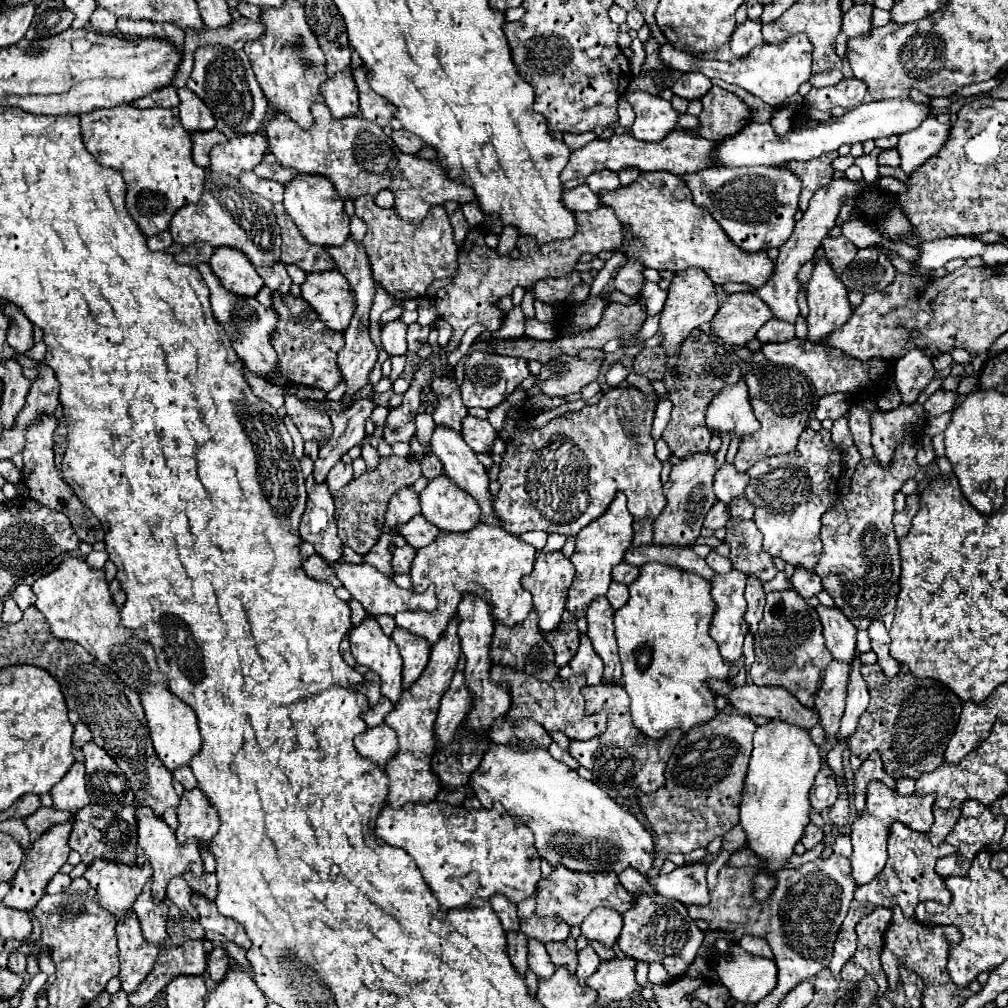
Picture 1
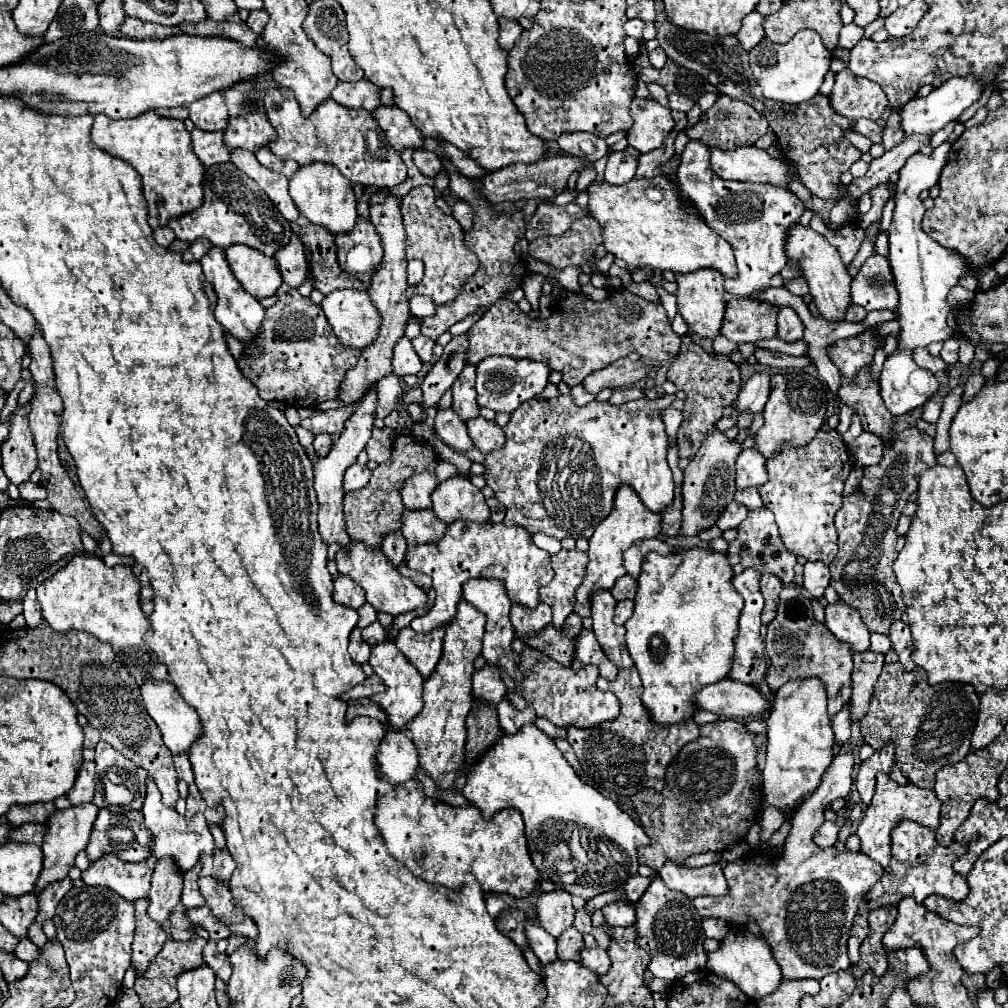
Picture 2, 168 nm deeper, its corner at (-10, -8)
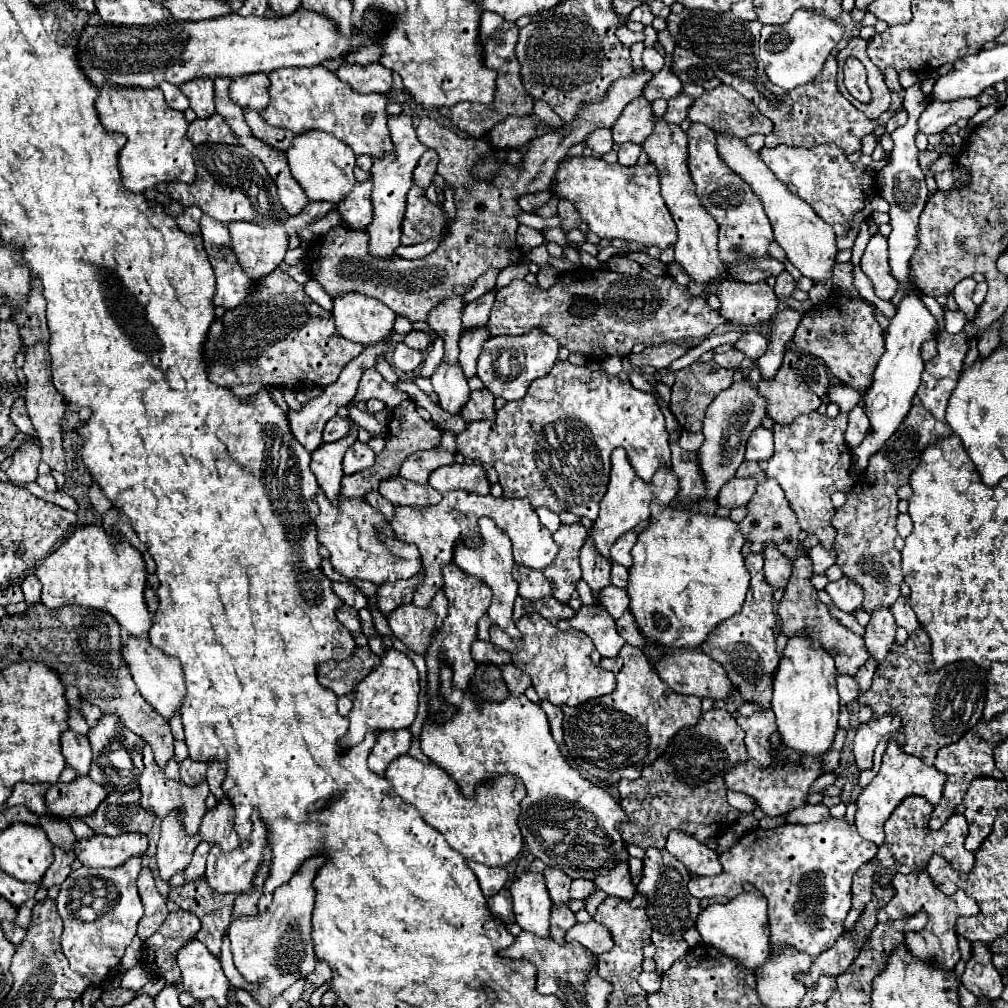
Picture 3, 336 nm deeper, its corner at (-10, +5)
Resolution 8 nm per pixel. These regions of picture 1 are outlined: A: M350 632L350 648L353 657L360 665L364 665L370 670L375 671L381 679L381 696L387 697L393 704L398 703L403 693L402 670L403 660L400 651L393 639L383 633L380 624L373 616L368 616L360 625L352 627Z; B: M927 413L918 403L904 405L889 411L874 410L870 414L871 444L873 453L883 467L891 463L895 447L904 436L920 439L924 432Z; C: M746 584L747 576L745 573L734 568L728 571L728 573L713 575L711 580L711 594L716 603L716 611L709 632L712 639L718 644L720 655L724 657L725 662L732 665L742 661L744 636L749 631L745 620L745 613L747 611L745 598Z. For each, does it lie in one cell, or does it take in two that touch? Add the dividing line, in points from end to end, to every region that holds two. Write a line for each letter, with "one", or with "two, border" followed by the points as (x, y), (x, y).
A: one
B: one
C: one

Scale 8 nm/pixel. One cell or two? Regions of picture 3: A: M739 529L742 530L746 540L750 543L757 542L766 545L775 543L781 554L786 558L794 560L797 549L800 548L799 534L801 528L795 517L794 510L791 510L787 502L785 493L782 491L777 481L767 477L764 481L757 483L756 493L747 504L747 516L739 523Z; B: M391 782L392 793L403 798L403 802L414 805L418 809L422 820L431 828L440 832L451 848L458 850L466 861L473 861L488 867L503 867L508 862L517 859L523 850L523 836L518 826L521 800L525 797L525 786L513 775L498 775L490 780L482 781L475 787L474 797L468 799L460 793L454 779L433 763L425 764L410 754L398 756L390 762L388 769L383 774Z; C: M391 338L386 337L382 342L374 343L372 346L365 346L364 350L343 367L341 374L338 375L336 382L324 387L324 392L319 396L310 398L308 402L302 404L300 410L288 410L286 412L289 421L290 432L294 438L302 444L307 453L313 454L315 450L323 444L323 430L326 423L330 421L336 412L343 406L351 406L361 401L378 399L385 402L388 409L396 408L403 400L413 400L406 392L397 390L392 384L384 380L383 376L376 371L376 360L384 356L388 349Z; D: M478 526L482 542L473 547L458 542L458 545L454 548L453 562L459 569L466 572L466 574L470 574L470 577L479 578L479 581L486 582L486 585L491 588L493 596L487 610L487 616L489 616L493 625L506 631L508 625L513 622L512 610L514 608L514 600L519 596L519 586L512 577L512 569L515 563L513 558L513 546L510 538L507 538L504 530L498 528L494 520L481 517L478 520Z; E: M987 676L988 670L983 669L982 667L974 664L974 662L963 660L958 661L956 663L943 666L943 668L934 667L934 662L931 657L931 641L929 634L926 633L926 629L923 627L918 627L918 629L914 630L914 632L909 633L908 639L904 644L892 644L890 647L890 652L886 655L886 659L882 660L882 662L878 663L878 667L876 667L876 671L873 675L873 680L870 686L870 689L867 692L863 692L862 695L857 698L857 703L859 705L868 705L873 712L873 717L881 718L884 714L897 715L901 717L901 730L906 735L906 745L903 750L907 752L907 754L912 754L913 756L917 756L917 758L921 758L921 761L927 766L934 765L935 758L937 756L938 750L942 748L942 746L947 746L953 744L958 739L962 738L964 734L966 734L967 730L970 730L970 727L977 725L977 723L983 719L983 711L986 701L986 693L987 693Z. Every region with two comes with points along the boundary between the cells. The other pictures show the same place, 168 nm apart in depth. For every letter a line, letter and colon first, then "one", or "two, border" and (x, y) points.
A: one
B: one
C: two, border (373, 368), (369, 367), (361, 374), (355, 396), (350, 402), (351, 404)
D: one
E: one

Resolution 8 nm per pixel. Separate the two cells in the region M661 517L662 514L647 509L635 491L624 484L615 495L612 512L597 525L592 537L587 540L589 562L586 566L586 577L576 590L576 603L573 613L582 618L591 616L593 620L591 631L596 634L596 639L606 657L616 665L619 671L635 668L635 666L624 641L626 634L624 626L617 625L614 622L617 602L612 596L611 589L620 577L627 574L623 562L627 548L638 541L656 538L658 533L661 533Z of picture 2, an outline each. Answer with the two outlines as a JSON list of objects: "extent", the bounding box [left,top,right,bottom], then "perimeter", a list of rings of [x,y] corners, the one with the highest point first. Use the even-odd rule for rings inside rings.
[{"extent":[574,484,662,618],"perimeter":[[[624,484],[618,489],[612,512],[597,525],[592,537],[587,540],[589,562],[586,566],[586,577],[576,590],[574,614],[582,618],[591,616],[593,595],[598,594],[598,591],[611,591],[616,581],[627,574],[623,562],[625,551],[638,541],[656,538],[658,533],[661,533],[661,517],[662,514],[647,509],[629,486]]]},{"extent":[591,591,635,671],"perimeter":[[[598,591],[591,599],[591,618],[596,639],[602,647],[606,657],[616,665],[619,671],[635,668],[634,662],[628,654],[623,625],[614,622],[617,602],[611,591]]]}]

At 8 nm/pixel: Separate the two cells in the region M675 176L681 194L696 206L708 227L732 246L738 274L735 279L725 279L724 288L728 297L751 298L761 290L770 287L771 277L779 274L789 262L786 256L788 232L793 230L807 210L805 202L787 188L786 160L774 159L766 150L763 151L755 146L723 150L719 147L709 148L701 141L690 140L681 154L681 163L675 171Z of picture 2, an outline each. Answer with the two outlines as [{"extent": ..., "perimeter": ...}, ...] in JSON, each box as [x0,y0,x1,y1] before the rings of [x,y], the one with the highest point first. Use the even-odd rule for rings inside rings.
[{"extent":[675,140,806,298],"perimeter":[[[690,140],[681,154],[681,163],[675,171],[677,187],[679,191],[696,209],[701,213],[704,222],[710,229],[726,239],[732,246],[735,256],[735,266],[738,274],[735,279],[725,279],[724,288],[728,297],[751,298],[761,290],[770,287],[771,277],[780,273],[780,270],[788,264],[786,256],[786,243],[788,232],[798,224],[806,204],[797,195],[794,195],[788,188],[774,186],[768,183],[738,182],[724,180],[714,175],[710,170],[710,148],[701,141]]]},{"extent":[710,146,788,187],"perimeter":[[[755,146],[737,147],[734,150],[711,147],[710,170],[724,180],[788,187],[786,160],[774,159],[766,150]]]}]

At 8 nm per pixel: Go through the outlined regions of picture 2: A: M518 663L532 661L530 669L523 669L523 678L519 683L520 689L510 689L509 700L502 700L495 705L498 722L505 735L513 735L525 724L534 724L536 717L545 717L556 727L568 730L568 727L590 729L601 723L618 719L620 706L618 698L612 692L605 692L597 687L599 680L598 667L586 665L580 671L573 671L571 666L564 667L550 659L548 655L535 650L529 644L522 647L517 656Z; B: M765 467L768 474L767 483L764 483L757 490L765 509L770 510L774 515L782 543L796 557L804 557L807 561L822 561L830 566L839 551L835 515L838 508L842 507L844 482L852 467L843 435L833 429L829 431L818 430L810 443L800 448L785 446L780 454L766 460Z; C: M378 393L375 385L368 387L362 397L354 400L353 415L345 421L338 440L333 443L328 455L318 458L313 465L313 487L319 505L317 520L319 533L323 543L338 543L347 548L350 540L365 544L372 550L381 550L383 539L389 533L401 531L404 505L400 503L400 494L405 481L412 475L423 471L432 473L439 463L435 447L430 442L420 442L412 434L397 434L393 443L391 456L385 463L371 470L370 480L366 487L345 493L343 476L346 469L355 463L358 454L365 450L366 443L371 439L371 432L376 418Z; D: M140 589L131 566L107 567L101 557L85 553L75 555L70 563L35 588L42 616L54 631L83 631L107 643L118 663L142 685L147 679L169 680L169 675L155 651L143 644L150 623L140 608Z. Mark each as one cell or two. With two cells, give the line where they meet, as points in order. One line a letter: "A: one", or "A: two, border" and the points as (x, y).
A: two, border (509, 699), (517, 709), (522, 709), (529, 705), (537, 716)
B: one
C: two, border (345, 493), (342, 498), (342, 513), (346, 532), (350, 539)
D: one

